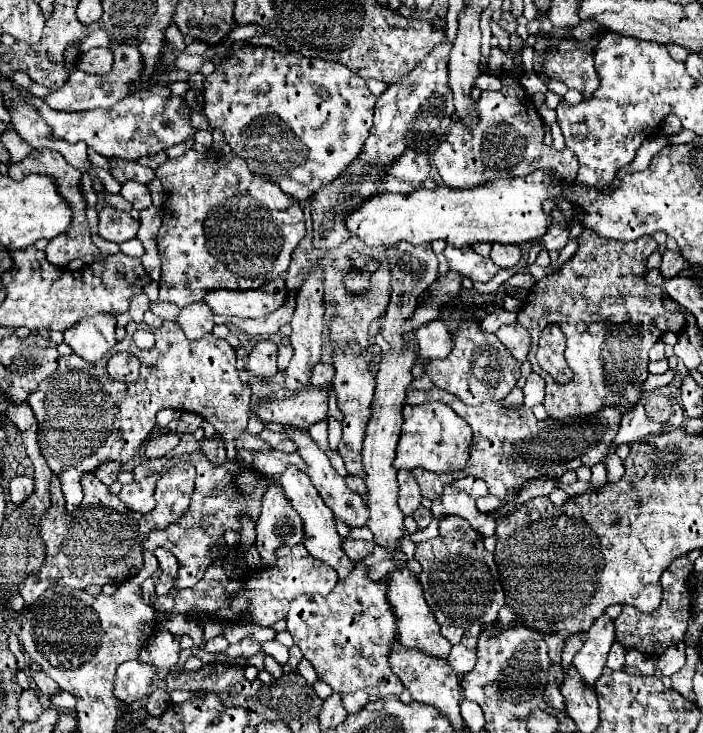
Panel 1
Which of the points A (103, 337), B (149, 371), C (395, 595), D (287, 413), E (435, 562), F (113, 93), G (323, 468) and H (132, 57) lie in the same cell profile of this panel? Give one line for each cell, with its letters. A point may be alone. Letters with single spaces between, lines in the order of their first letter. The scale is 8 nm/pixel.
A
B
C
D
E
F H
G

